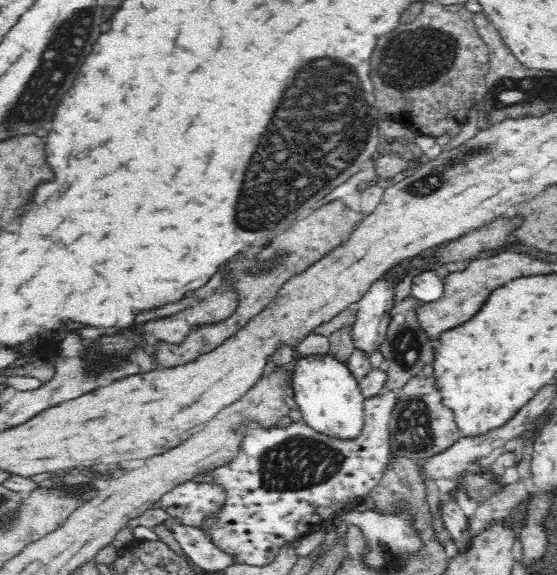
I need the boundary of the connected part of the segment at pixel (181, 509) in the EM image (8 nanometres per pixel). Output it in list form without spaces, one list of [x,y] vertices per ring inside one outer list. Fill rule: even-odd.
[[[187,481],[161,496],[159,508],[171,516],[174,525],[203,531],[208,519],[215,519],[225,502],[225,491],[218,484]]]

